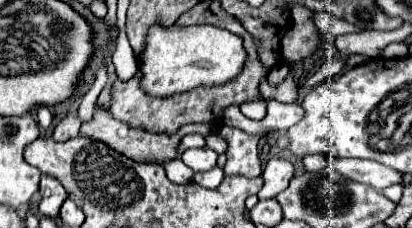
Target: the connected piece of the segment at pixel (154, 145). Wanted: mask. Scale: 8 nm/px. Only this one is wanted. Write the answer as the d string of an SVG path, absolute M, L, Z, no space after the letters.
M102 106L94 108L94 118L90 122L84 122L82 130L80 130L82 136L88 136L92 140L100 140L106 146L110 146L112 150L118 150L120 154L126 154L126 158L130 158L134 162L150 162L150 164L162 164L162 162L168 162L170 158L178 158L180 156L178 146L180 146L180 140L186 134L206 134L208 136L212 132L216 132L216 126L206 122L206 124L186 124L174 136L152 134L152 132L146 132L142 128L132 128L126 122L120 122L120 120L112 118L110 108L102 108Z

